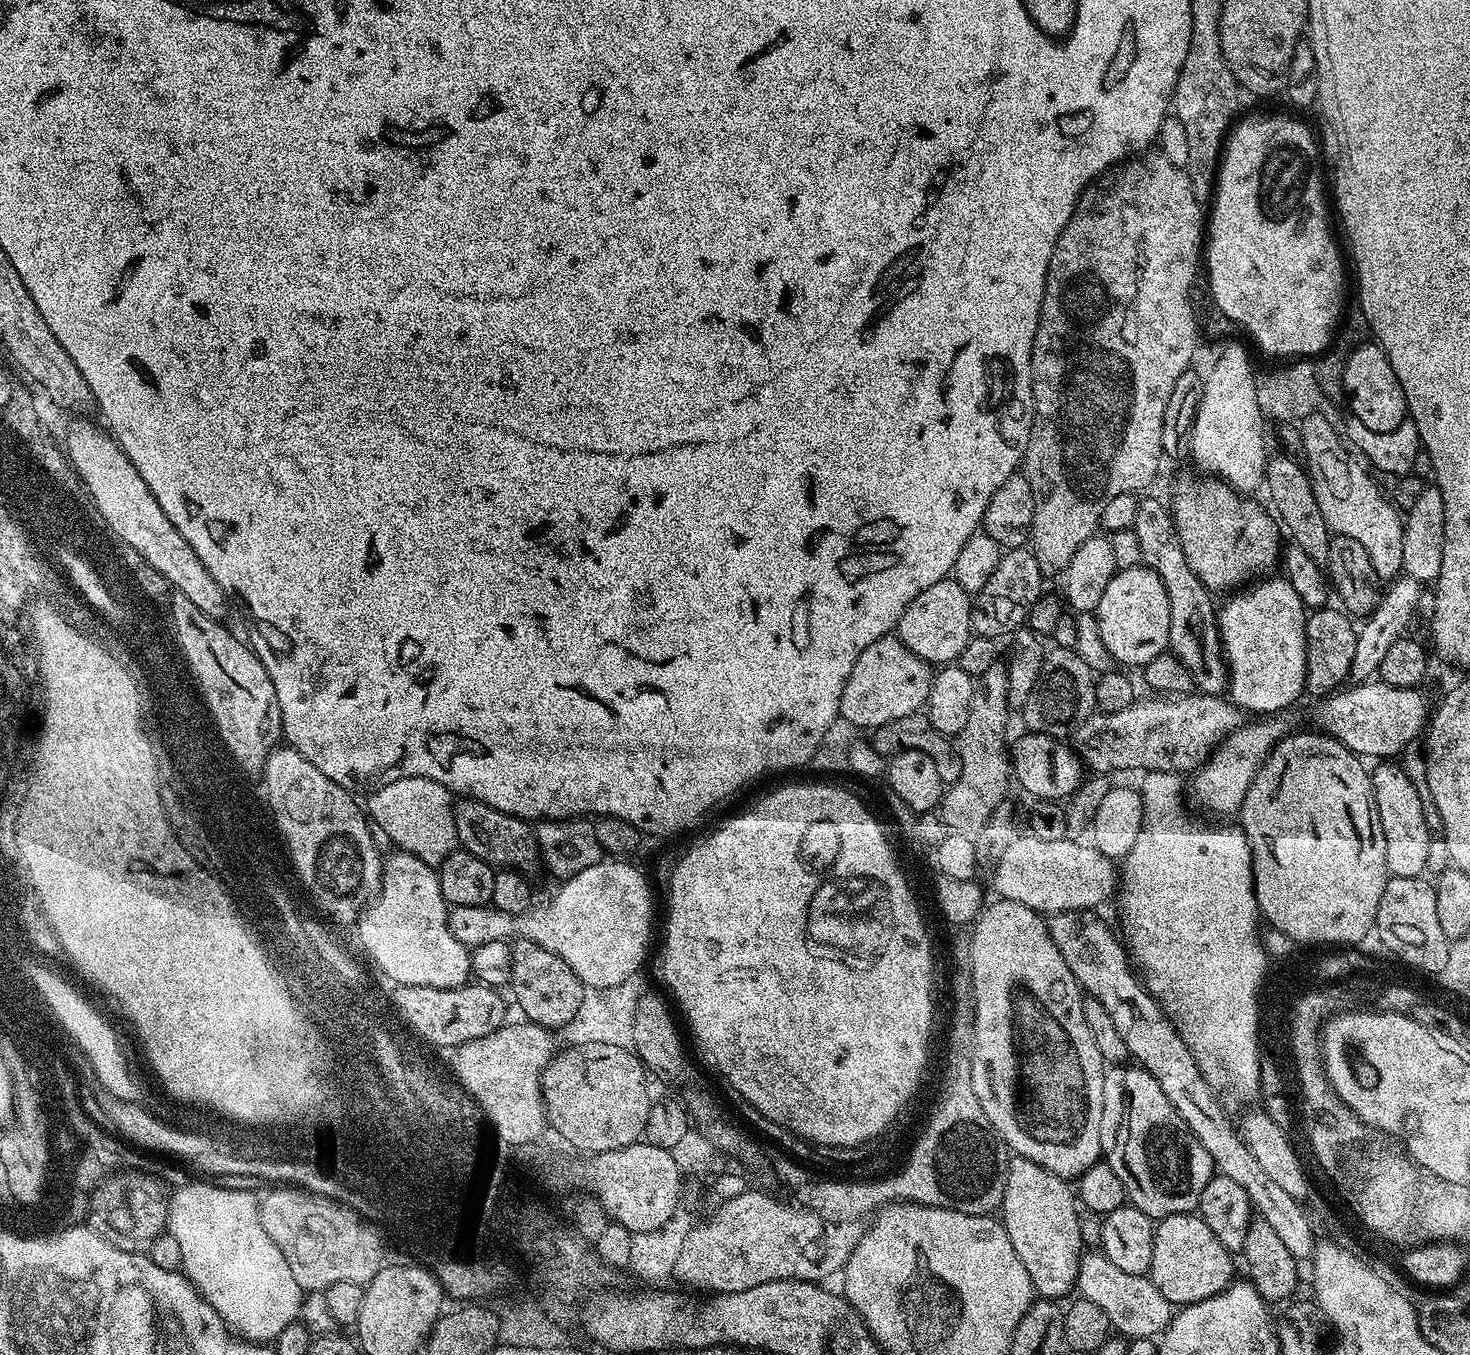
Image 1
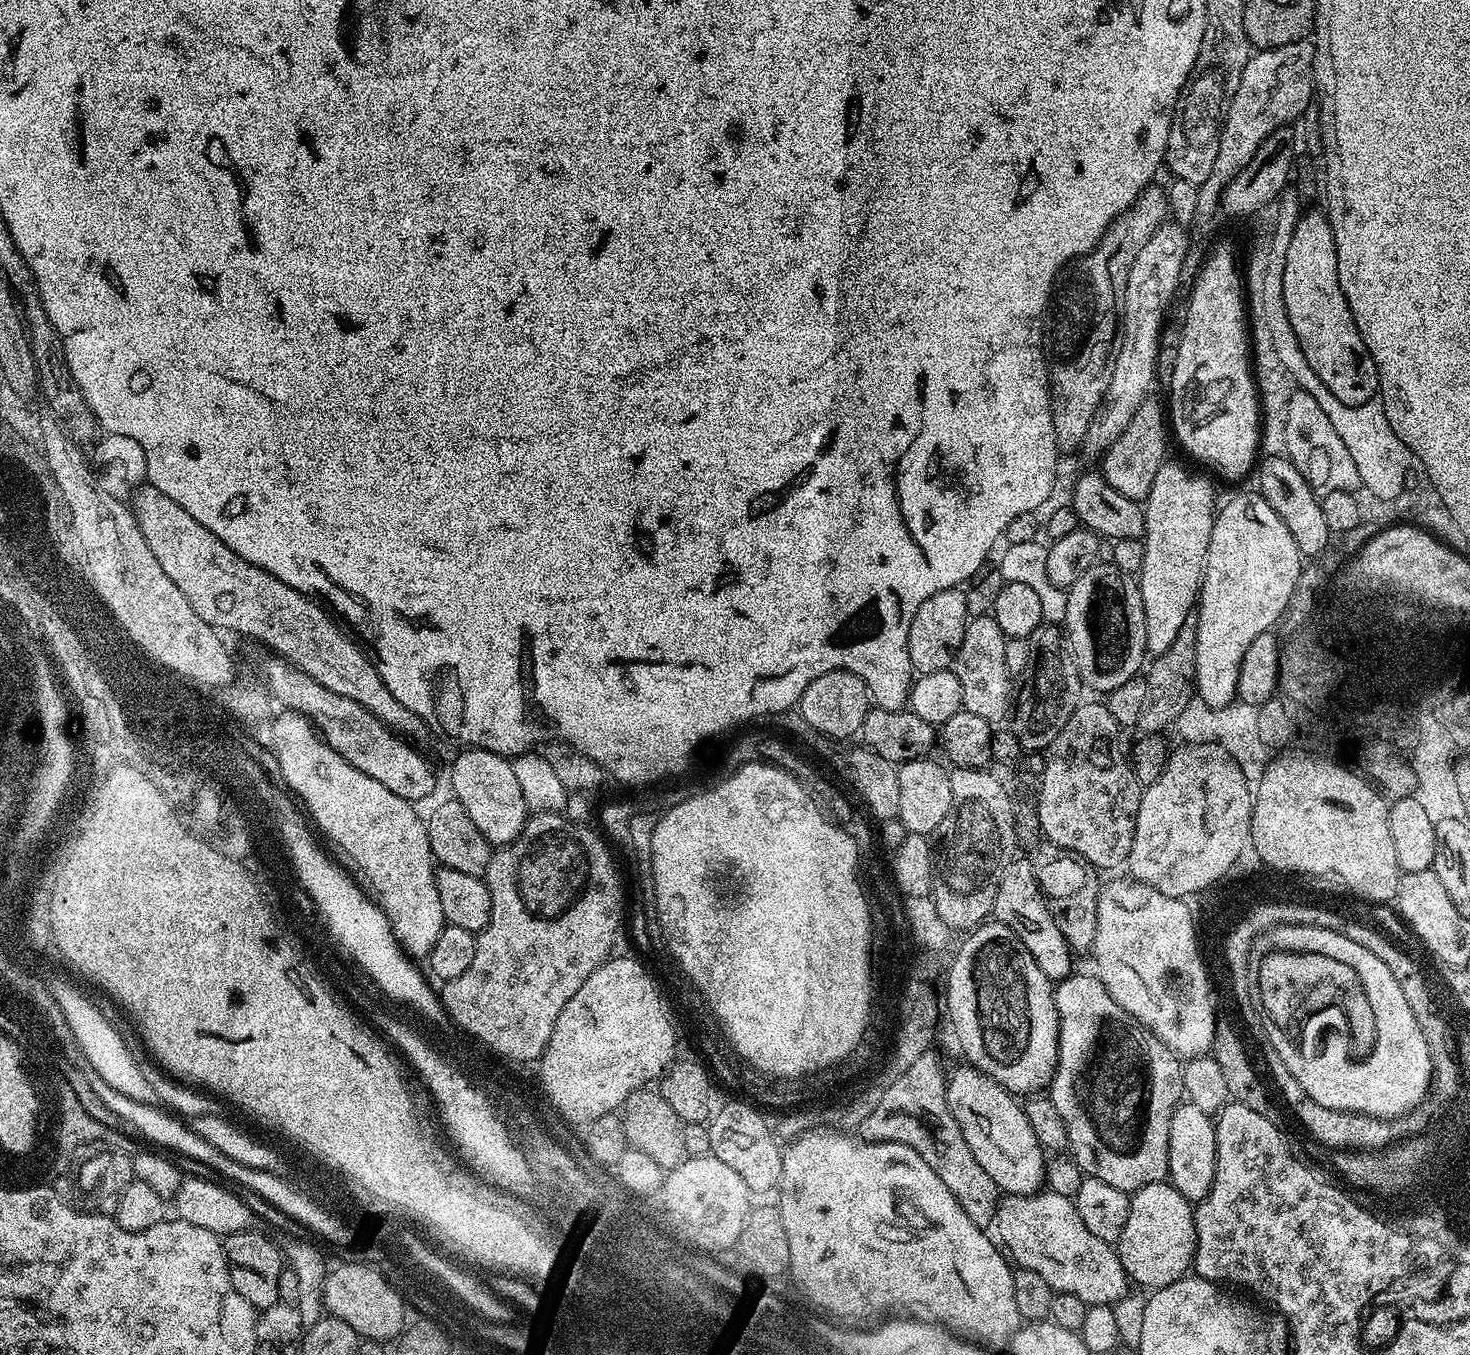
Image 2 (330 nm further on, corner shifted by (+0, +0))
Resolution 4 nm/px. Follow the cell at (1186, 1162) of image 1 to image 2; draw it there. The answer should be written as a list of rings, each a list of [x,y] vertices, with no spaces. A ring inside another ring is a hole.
[[[1071,974],[1055,985],[1056,1009],[1058,1010],[1058,1022],[1060,1023],[1060,1053],[1056,1063],[1056,1072],[1052,1075],[1050,1085],[1050,1097],[1054,1106],[1062,1116],[1068,1135],[1068,1148],[1071,1159],[1075,1161],[1085,1177],[1101,1179],[1109,1186],[1127,1194],[1133,1194],[1148,1183],[1163,1181],[1168,1174],[1168,1155],[1170,1154],[1170,1122],[1174,1118],[1174,1110],[1182,1103],[1185,1095],[1183,1086],[1182,1064],[1176,1053],[1169,1050],[1160,1039],[1146,1026],[1142,1026],[1106,990],[1106,986],[1095,975],[1077,976]]]

